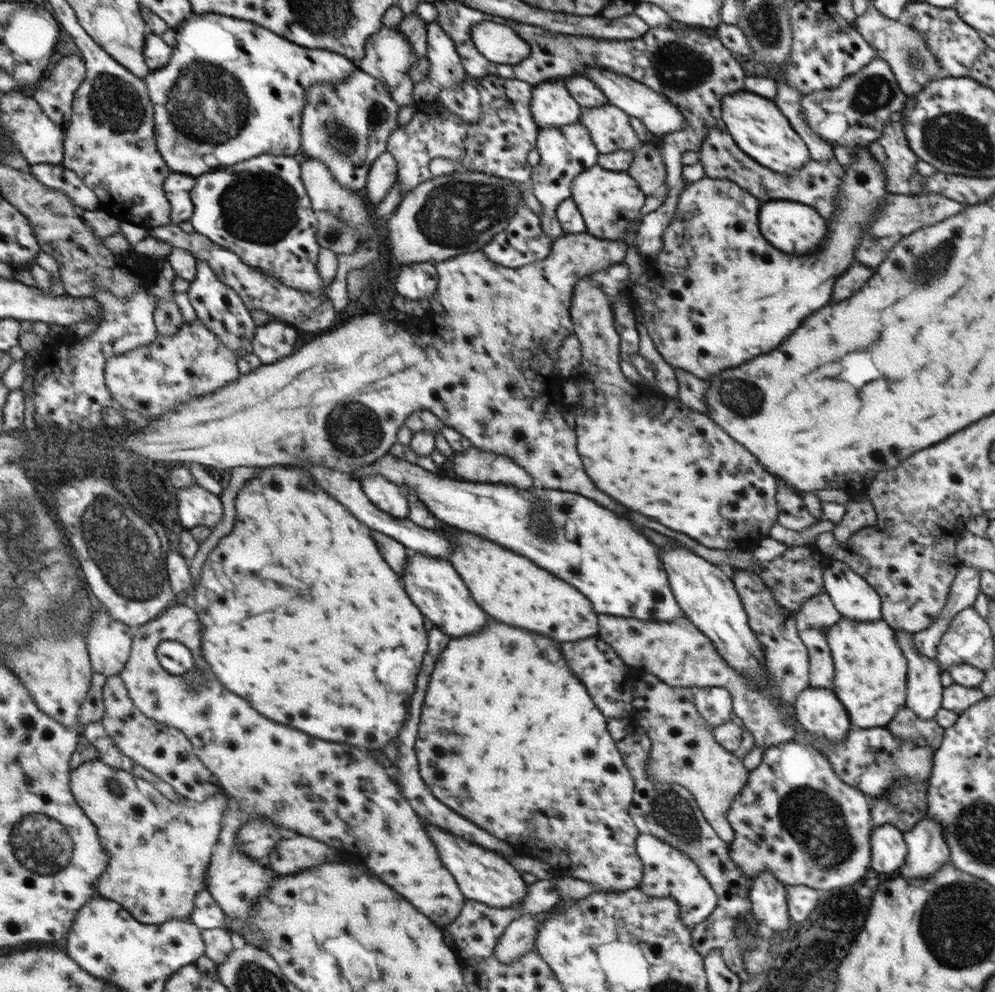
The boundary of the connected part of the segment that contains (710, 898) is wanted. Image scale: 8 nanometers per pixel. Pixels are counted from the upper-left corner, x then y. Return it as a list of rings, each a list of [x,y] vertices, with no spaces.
[[[639,833],[635,840],[635,847],[643,864],[643,877],[637,888],[644,895],[656,898],[674,898],[680,909],[679,916],[682,923],[688,929],[694,929],[696,925],[710,916],[718,906],[718,897],[691,858],[651,834]]]

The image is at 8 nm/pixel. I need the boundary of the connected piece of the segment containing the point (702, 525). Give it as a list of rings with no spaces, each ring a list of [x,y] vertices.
[[[589,278],[579,280],[576,284],[573,302],[571,307],[571,319],[574,325],[573,334],[578,337],[581,344],[582,360],[577,367],[573,368],[571,372],[571,378],[574,380],[583,381],[583,394],[582,399],[579,400],[578,406],[572,408],[575,417],[576,429],[578,432],[578,455],[582,459],[584,468],[586,468],[586,474],[592,478],[592,482],[602,490],[606,492],[610,498],[614,498],[616,502],[624,504],[626,508],[634,510],[634,512],[640,512],[644,516],[650,516],[652,520],[676,530],[676,532],[682,532],[686,536],[698,541],[699,544],[706,546],[712,550],[732,550],[738,549],[740,551],[754,550],[760,545],[760,541],[764,538],[768,538],[768,533],[772,525],[776,522],[780,522],[780,505],[777,500],[778,492],[778,480],[772,476],[769,472],[766,472],[765,466],[744,448],[738,441],[733,440],[724,429],[721,429],[717,424],[714,424],[710,417],[704,413],[692,411],[692,409],[682,403],[679,399],[671,399],[664,396],[663,392],[657,389],[650,388],[646,384],[638,384],[632,382],[630,378],[624,376],[622,372],[622,350],[620,350],[620,334],[614,326],[614,320],[616,320],[616,311],[614,310],[614,300],[610,300],[605,292]]]

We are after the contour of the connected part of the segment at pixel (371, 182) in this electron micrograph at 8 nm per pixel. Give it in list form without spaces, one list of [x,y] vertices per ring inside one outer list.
[[[386,150],[369,170],[367,186],[364,188],[370,204],[377,206],[397,181],[397,160]]]

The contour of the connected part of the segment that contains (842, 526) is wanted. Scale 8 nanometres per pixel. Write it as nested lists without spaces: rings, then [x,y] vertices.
[[[868,497],[864,501],[854,501],[851,498],[849,504],[842,520],[831,531],[835,542],[842,548],[846,547],[847,540],[856,531],[864,527],[872,527],[877,521],[877,512]]]

